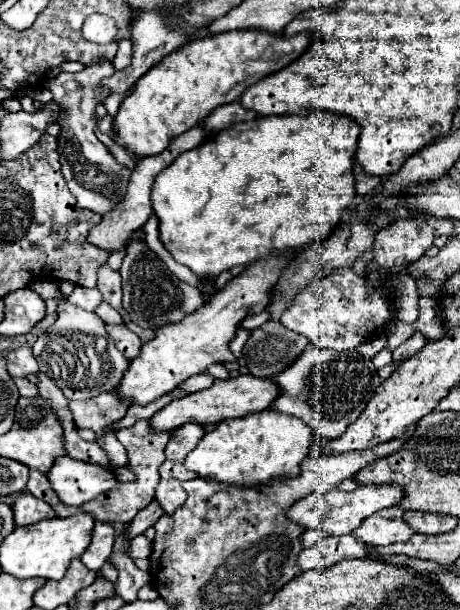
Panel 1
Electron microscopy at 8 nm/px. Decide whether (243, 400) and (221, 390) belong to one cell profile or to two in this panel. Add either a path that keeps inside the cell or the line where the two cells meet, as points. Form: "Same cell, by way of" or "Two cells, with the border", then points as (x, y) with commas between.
Same cell, by way of (232, 393)

